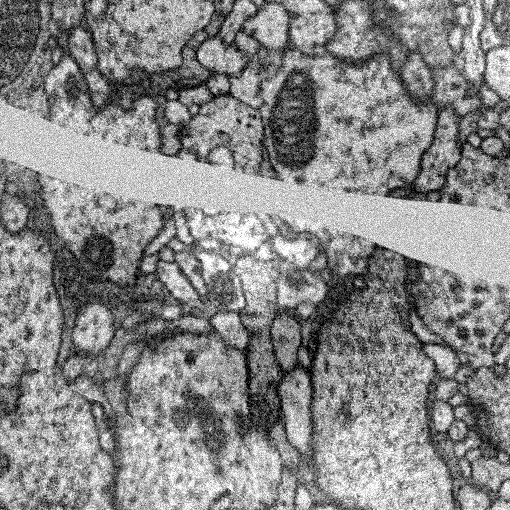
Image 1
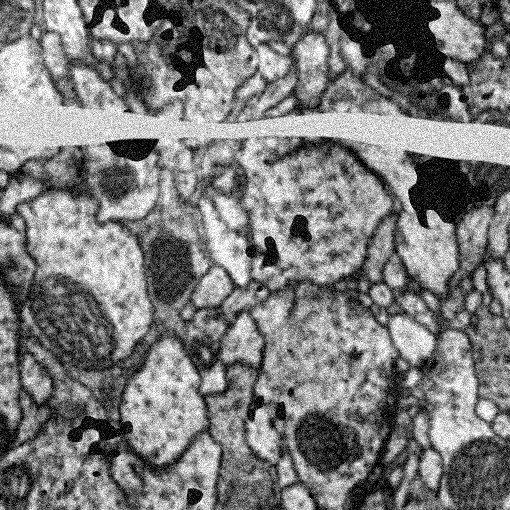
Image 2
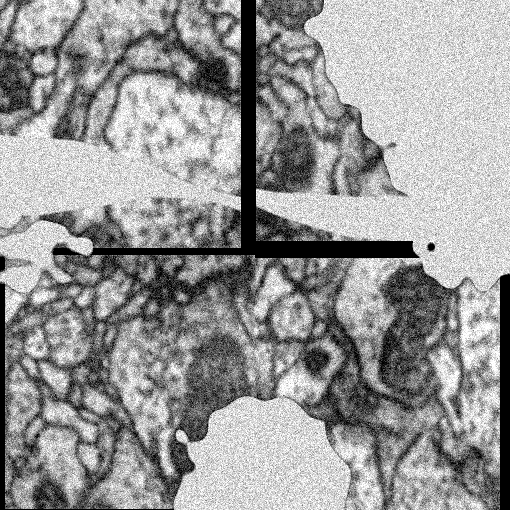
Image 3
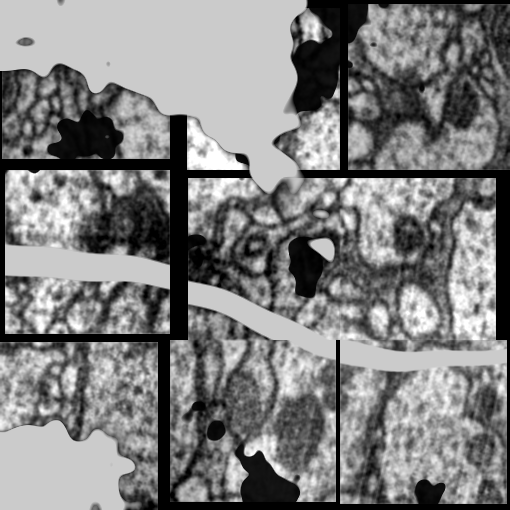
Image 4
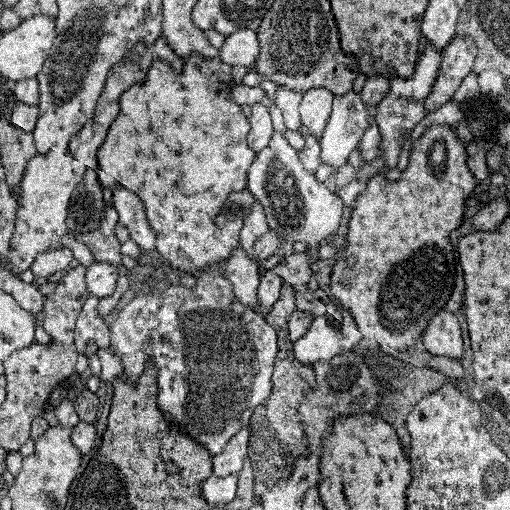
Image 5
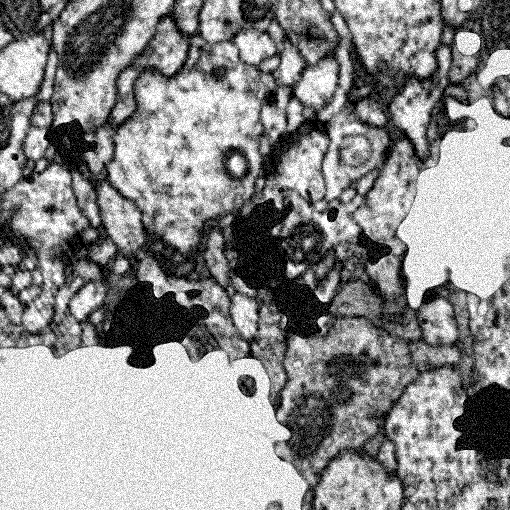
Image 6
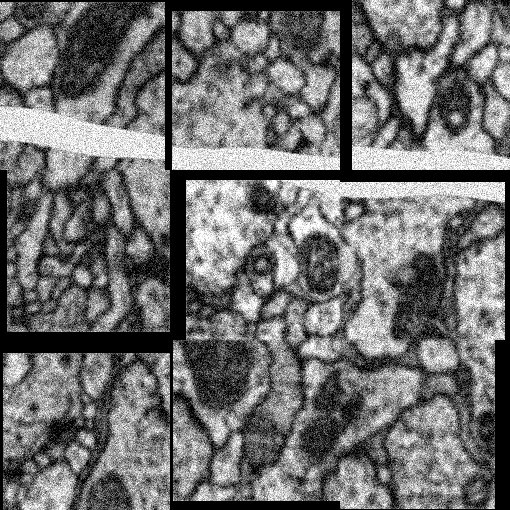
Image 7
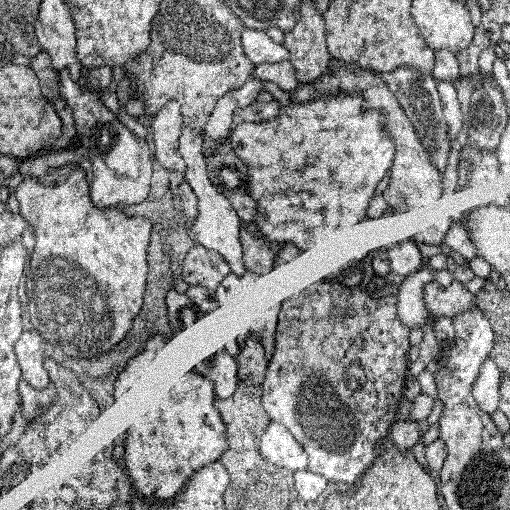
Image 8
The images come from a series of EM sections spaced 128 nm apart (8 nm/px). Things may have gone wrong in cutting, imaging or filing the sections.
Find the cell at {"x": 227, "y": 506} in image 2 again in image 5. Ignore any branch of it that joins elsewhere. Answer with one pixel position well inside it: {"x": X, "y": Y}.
{"x": 276, "y": 436}

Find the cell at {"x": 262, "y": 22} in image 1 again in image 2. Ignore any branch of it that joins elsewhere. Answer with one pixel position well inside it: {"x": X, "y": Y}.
{"x": 271, "y": 67}

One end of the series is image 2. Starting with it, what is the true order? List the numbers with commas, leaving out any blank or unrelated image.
2, 8, 3, 5, 7, 6, 4, 1

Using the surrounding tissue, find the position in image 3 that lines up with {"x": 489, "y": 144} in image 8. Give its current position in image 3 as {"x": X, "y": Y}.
{"x": 14, "y": 123}

